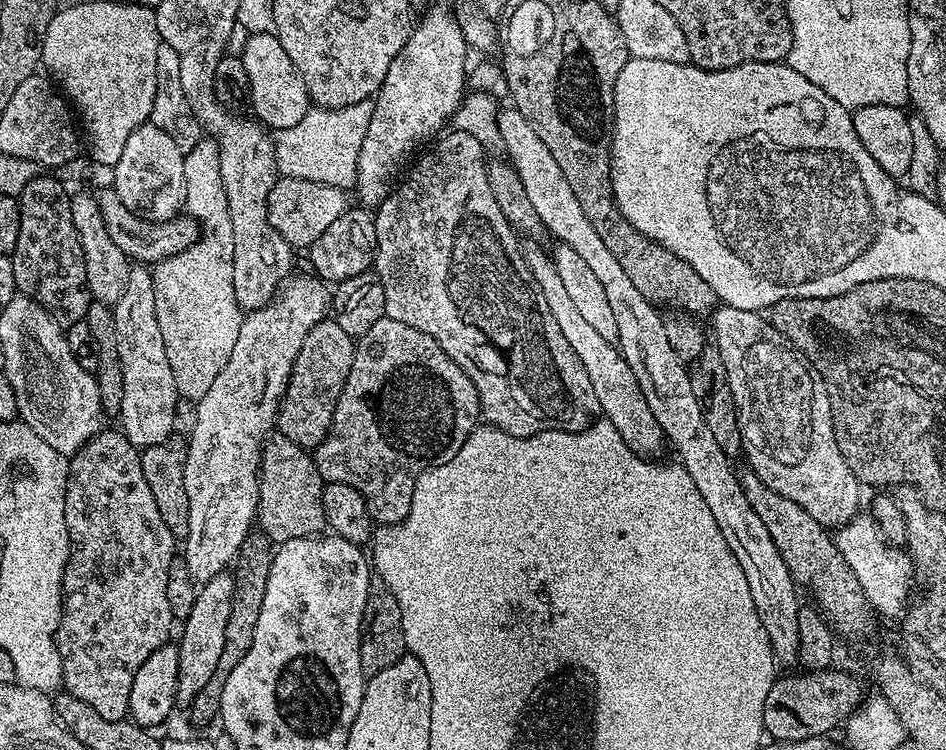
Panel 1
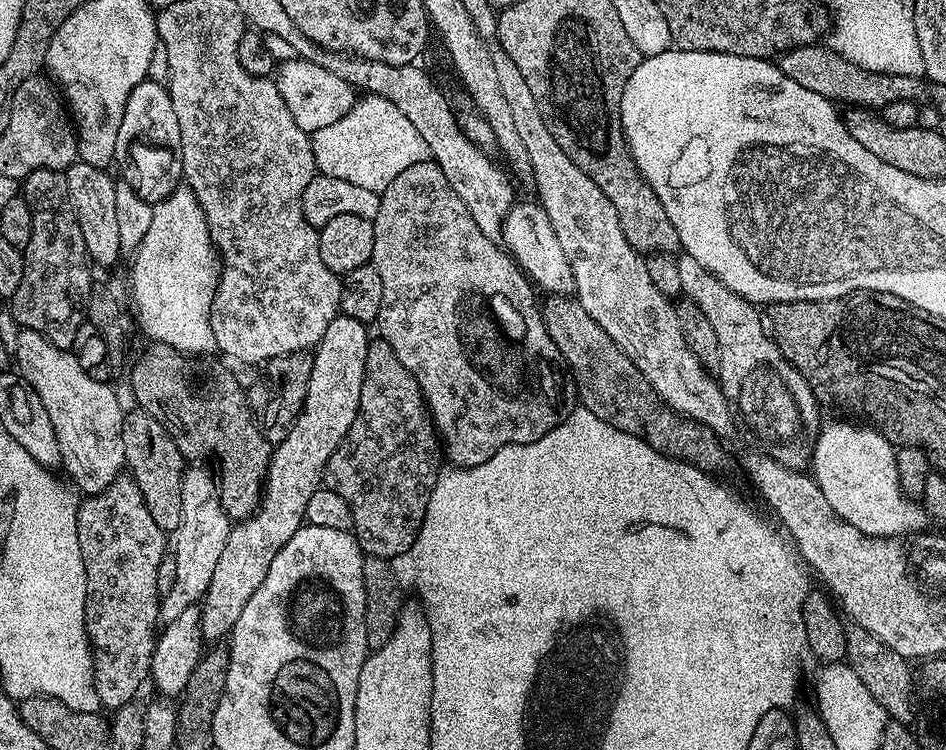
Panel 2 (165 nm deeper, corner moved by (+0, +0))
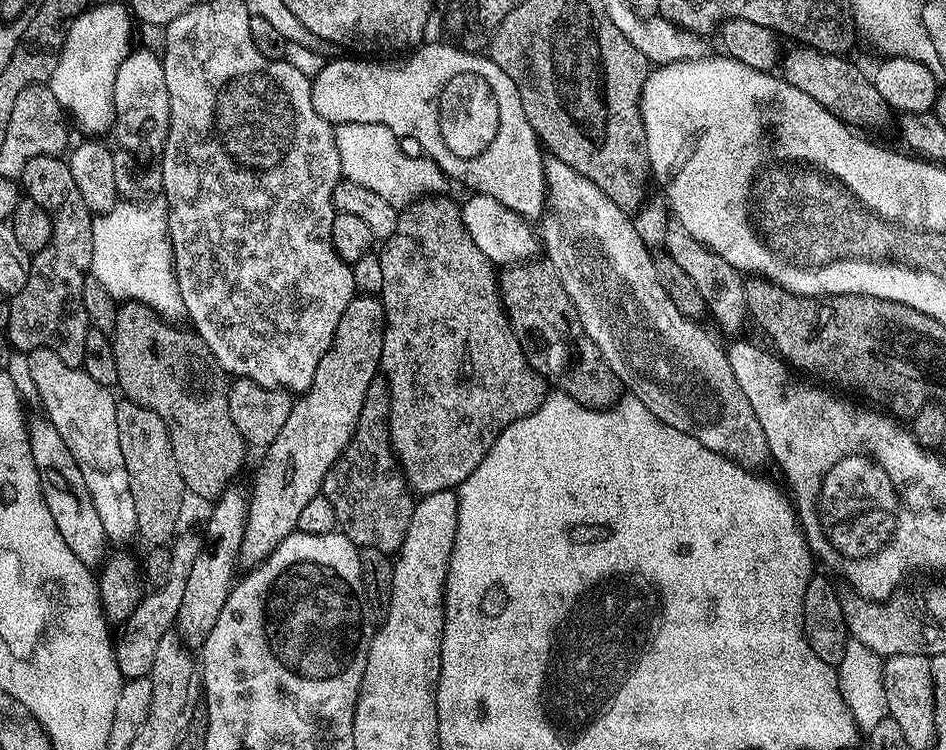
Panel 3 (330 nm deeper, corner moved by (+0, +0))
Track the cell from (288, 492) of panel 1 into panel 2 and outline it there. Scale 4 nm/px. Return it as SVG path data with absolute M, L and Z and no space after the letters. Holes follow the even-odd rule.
M155 342L132 364L132 396L139 407L156 416L164 424L164 429L174 438L178 450L185 461L204 462L207 456L216 456L220 463L218 487L222 510L226 510L229 520L239 522L250 518L260 507L260 497L264 494L264 479L268 477L268 463L272 457L273 445L264 436L264 429L252 417L252 408L236 381L236 376L227 368L223 359L212 360L211 355L191 356L188 352L179 352L165 344Z

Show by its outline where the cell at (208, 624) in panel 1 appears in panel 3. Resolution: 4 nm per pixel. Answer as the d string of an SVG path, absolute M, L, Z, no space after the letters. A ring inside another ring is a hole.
M357 294L338 318L338 330L332 348L318 364L314 382L293 403L290 418L274 442L263 449L264 461L256 474L248 503L248 521L240 547L239 563L255 566L292 535L298 526L302 509L310 498L321 495L324 479L336 459L346 450L356 429L358 414L370 382L381 371L384 341L384 301L379 295Z

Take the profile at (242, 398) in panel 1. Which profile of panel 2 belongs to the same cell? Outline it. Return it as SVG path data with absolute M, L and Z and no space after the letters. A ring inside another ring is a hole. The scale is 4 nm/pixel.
M192 466L182 478L182 522L174 534L176 549L176 569L174 570L174 590L160 598L160 617L164 624L174 622L182 610L199 605L210 586L214 574L214 565L226 546L233 521L229 520L226 510L222 510L218 480L204 469L204 466Z

